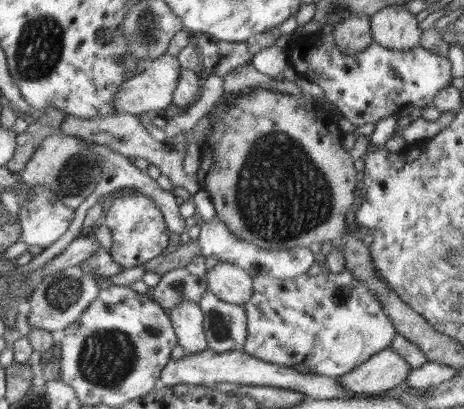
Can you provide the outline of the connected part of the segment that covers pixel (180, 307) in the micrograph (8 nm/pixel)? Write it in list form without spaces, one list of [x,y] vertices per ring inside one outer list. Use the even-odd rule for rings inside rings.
[[[190,300],[180,301],[170,308],[169,316],[185,354],[196,355],[196,353],[202,353],[208,349],[203,328],[204,316],[197,303]]]

